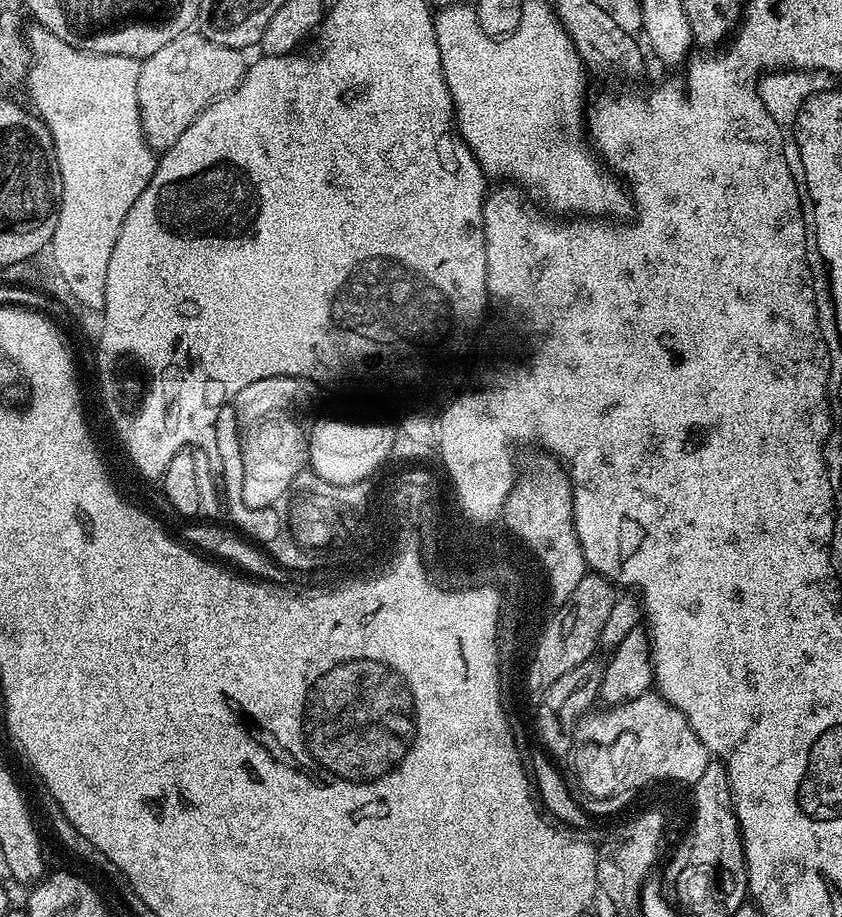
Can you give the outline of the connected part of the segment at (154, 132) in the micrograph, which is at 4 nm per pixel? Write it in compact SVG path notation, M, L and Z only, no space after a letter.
M199 31L178 34L174 42L166 42L162 50L154 50L142 61L138 74L138 110L144 136L154 150L174 146L186 126L242 82L246 71L245 53L238 48L218 46Z

